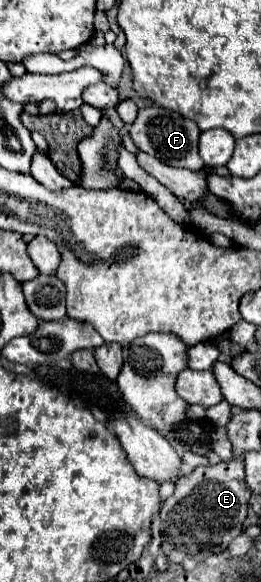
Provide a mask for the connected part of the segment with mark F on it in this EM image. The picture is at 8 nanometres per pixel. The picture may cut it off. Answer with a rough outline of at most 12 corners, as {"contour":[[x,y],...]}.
{"contour":[[140,109],[130,137],[164,165],[200,171],[198,125]]}

